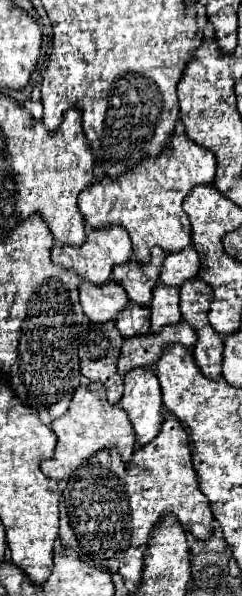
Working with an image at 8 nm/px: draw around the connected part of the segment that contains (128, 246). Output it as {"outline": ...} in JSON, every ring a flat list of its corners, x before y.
{"outline":[[110,226,106,230,88,230,82,246,70,246,64,242,52,242,52,262,62,268,74,270,80,280,90,280,94,284,102,284,110,278,114,264,124,264,132,258,132,242,122,226]]}

